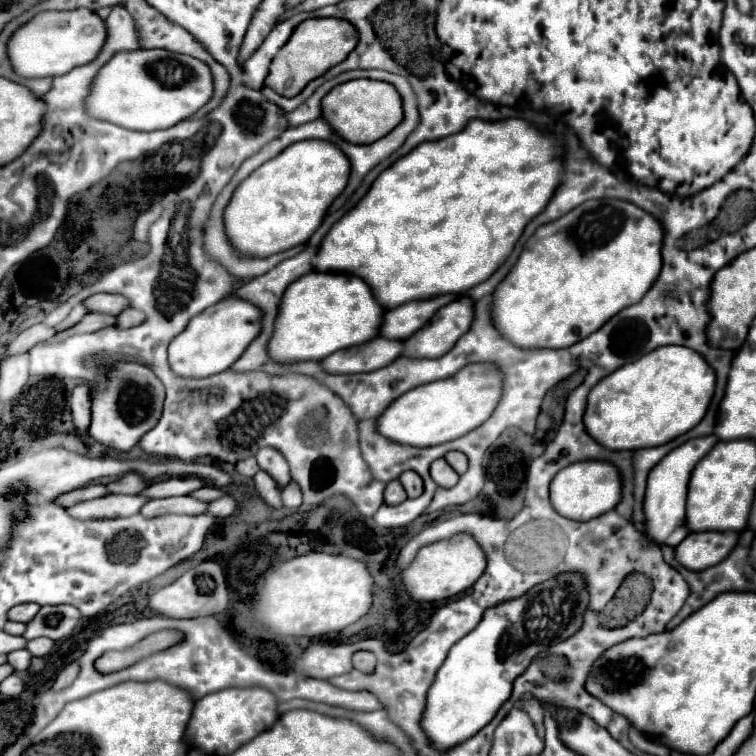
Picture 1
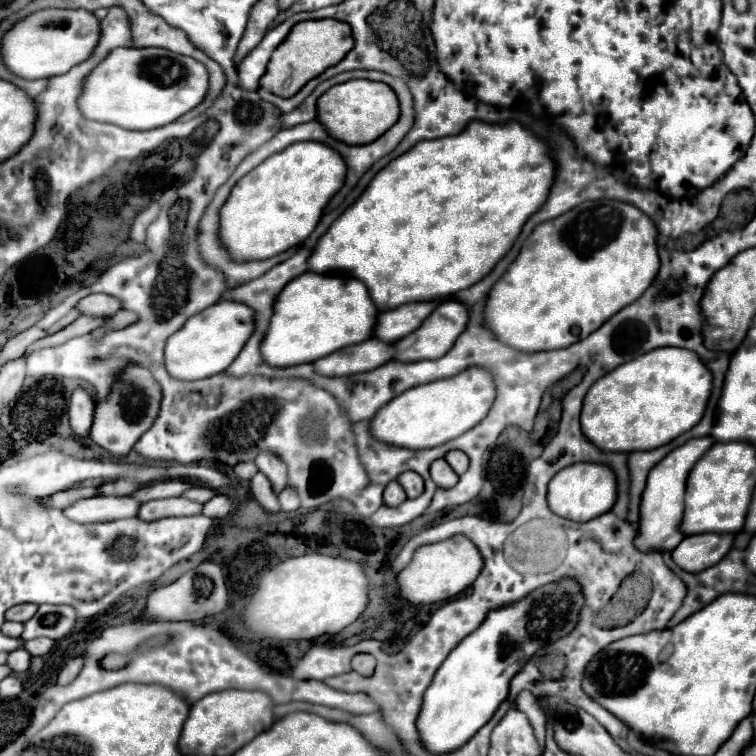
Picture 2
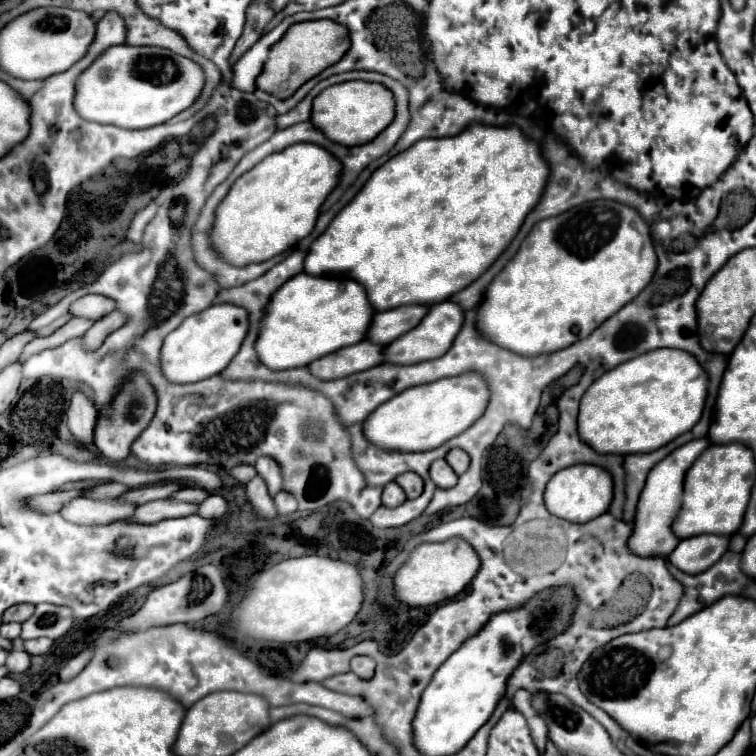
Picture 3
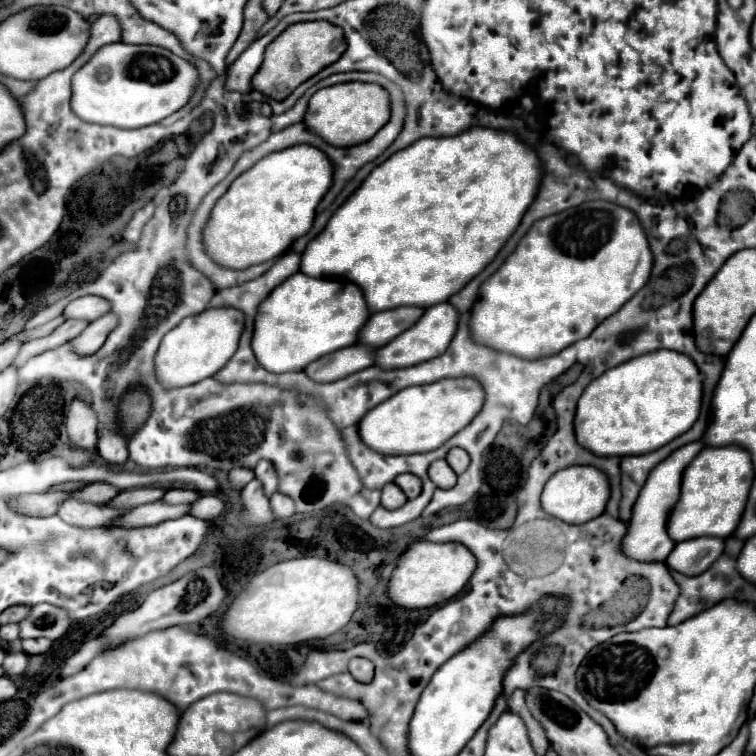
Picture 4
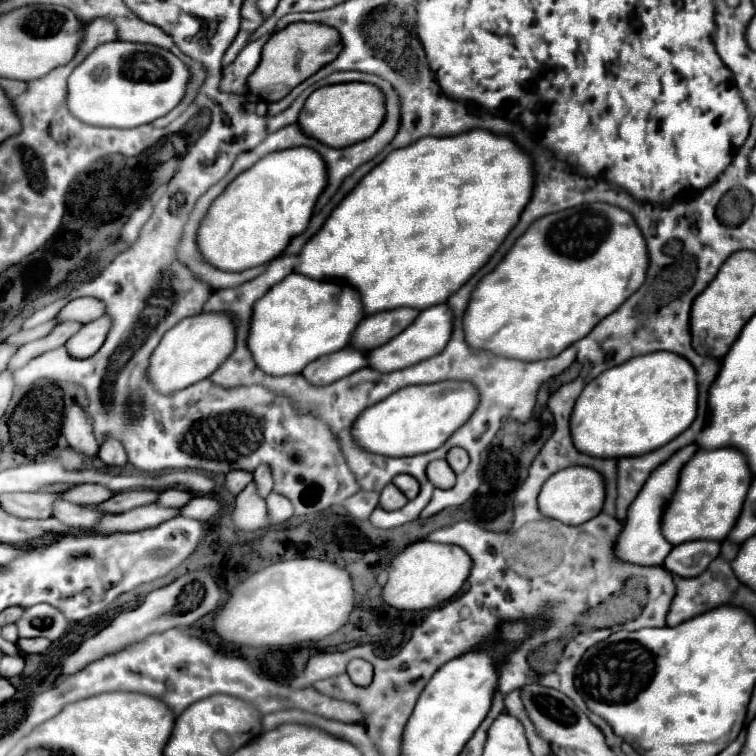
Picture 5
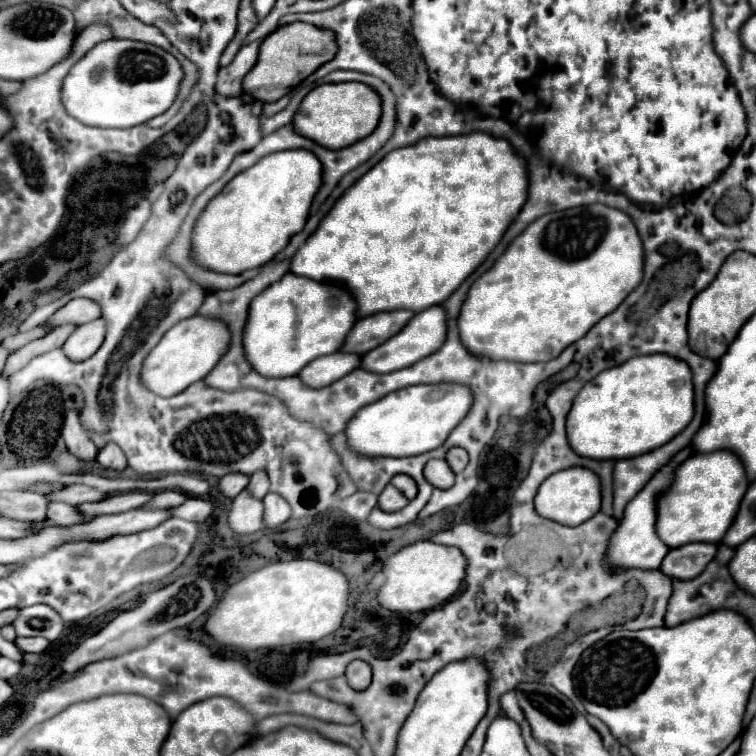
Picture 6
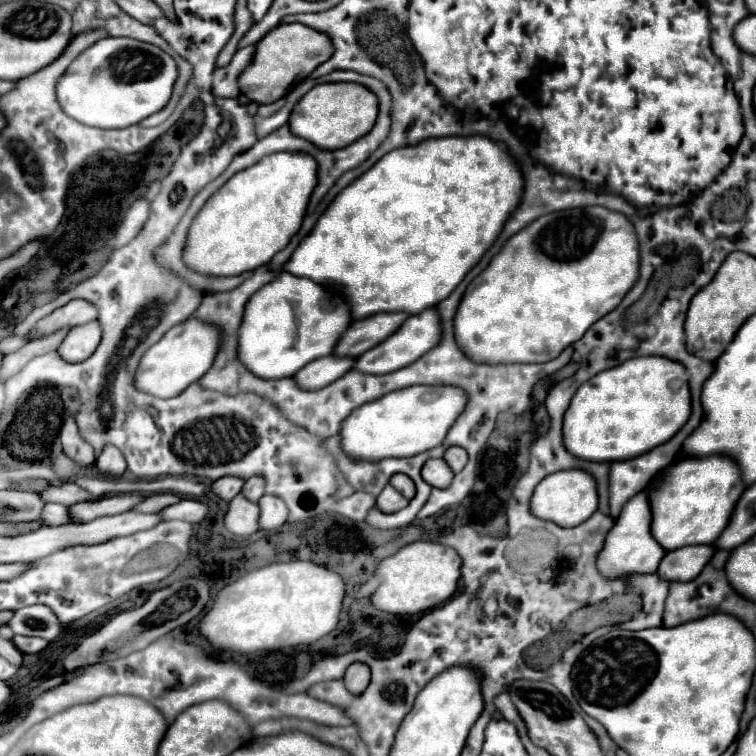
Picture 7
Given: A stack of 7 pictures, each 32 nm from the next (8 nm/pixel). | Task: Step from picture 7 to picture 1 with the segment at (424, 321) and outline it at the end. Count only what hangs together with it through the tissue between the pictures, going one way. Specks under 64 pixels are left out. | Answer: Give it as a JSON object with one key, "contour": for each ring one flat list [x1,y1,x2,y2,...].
{"contour":[[462,296,436,312,436,316,420,328,414,336,410,336,404,344,404,356,410,358,436,358,448,352,462,334,466,334,474,320,474,302,468,296]]}

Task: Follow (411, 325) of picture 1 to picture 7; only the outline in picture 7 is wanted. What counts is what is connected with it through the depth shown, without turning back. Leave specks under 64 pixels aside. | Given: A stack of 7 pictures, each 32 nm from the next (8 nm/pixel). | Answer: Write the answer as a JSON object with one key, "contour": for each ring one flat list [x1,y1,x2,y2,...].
{"contour":[[384,312,384,314,376,314,370,318,352,322,352,326,340,338,334,354,360,356,360,354,368,352,370,348,378,346,384,338,394,334,396,328,400,328,408,316,410,314,406,314,406,312,392,312,392,314]]}

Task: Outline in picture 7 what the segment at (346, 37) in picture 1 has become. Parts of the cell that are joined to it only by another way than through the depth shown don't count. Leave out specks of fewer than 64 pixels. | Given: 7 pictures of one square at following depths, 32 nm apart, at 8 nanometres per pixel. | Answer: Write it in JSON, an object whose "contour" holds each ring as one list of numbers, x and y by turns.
{"contour":[[298,22,276,26,258,42,256,48,258,50,254,54,254,64,250,64,244,70,244,76,240,76,240,88,242,94,258,104,270,104,280,100,288,94,288,90,292,90,298,82,310,76,320,64,328,60,328,56,334,54,334,46,328,34]]}

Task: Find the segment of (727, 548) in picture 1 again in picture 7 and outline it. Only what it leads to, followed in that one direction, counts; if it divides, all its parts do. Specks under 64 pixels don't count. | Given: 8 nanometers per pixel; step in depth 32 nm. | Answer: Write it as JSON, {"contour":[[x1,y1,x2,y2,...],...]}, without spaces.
{"contour":[[694,544,694,546,672,550,660,562,658,574,660,578,670,580,670,582,694,580,704,570,704,566,710,562,714,552,716,548,712,544]]}

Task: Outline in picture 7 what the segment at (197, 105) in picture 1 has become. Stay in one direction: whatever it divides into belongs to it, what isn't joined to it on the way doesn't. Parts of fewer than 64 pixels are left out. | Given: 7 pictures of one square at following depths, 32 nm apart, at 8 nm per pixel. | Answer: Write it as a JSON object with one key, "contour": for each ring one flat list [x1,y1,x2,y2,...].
{"contour":[[110,36,98,40,70,64,68,72,60,78,56,94,64,112,86,126,128,128,166,108,176,78,176,60,164,50,140,40]]}

